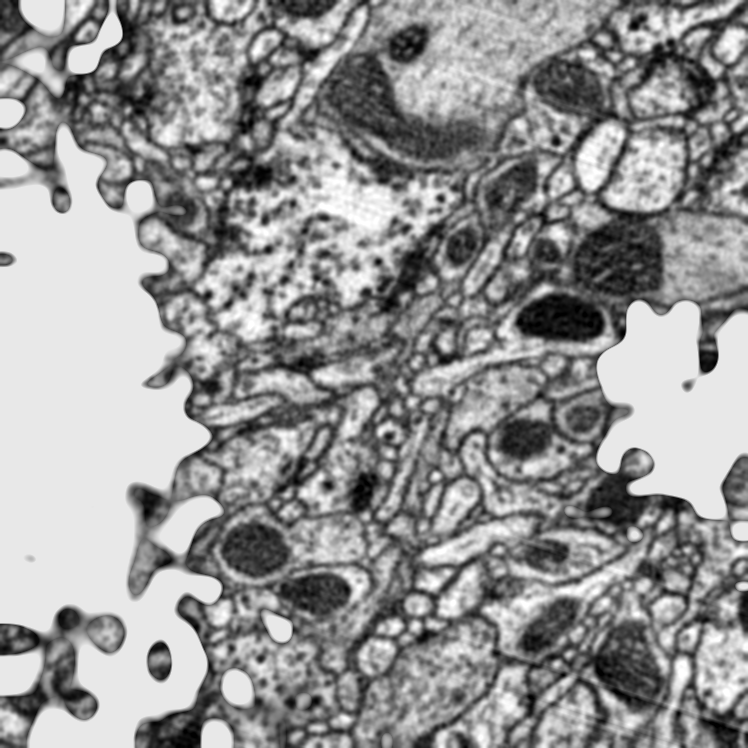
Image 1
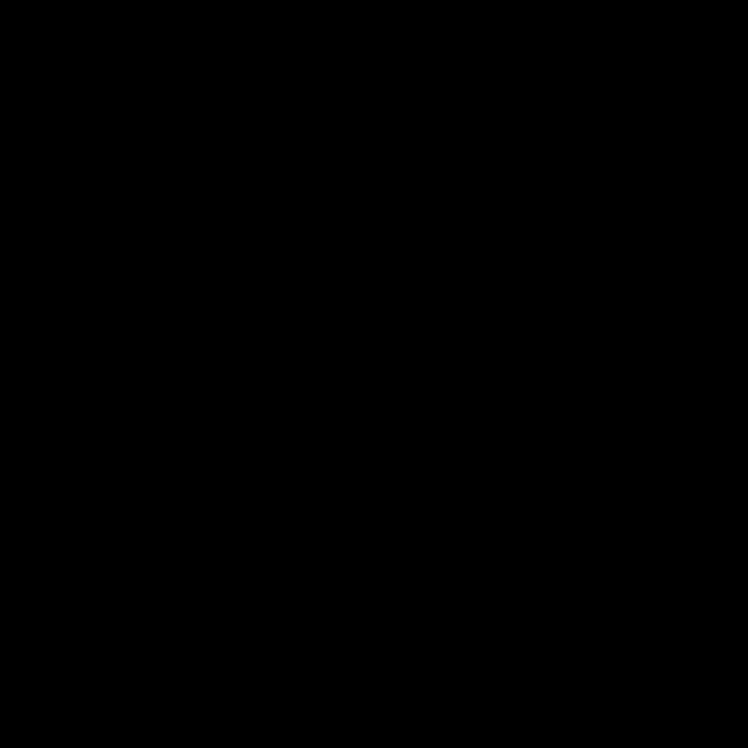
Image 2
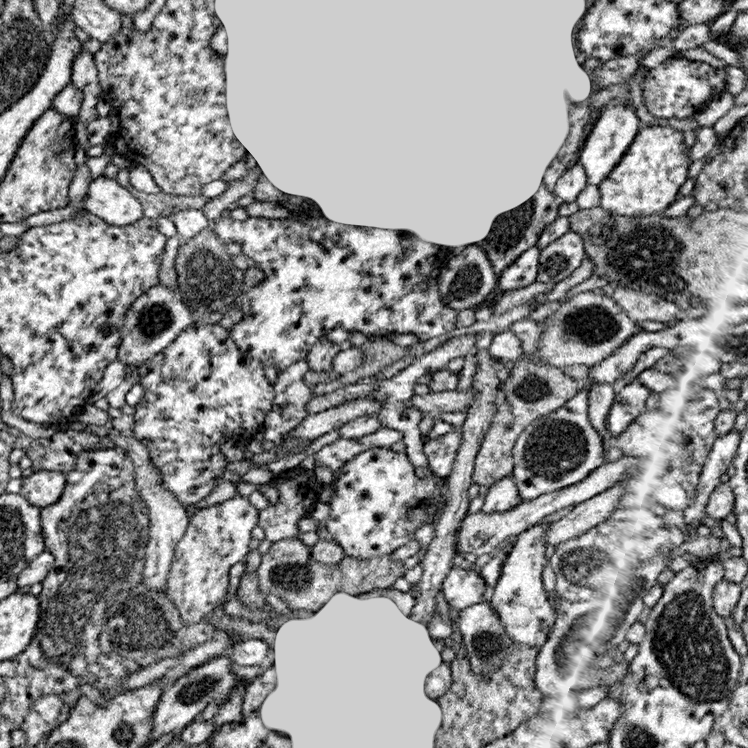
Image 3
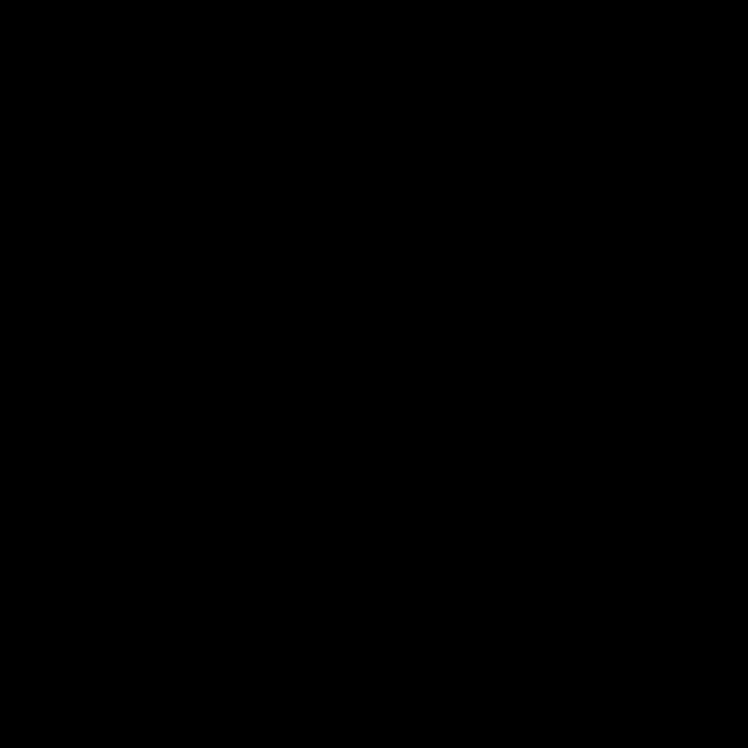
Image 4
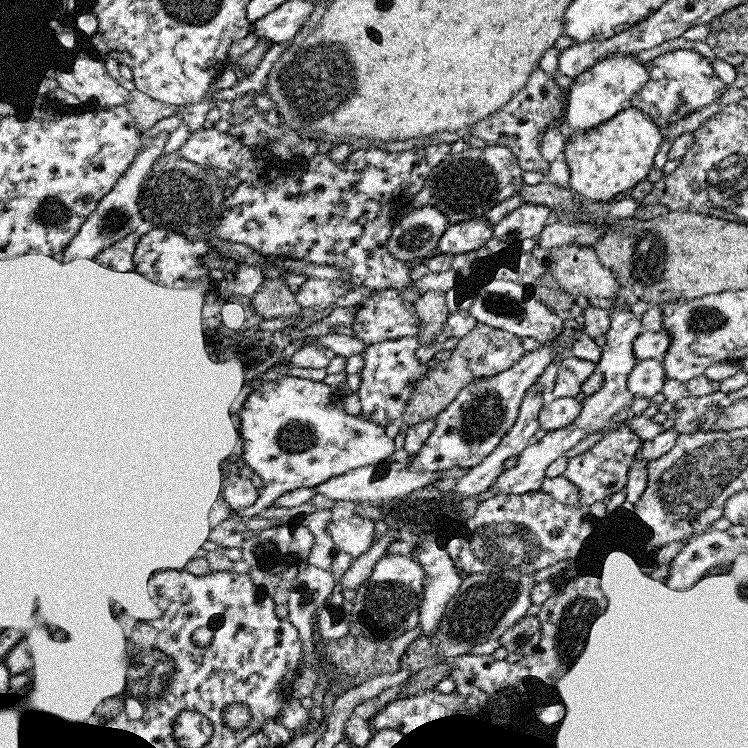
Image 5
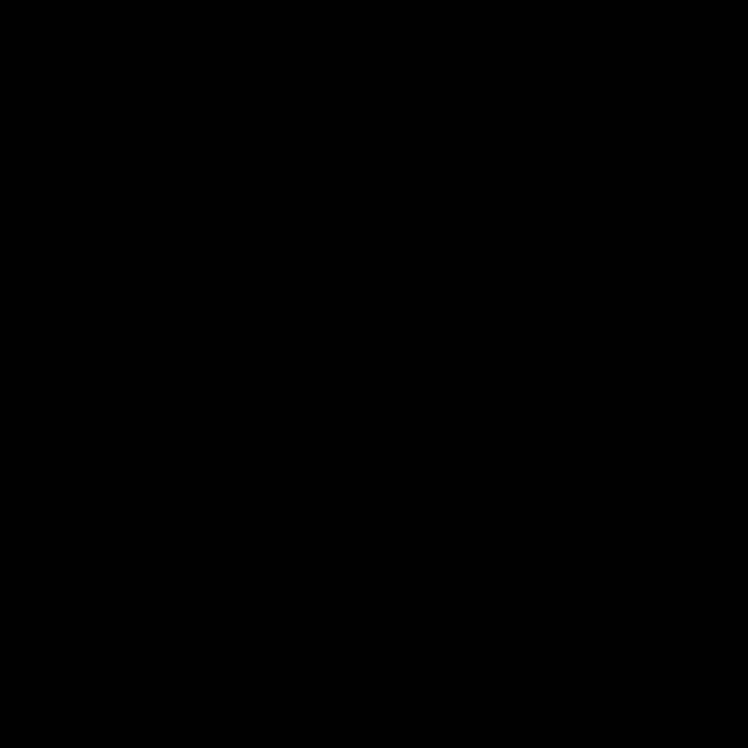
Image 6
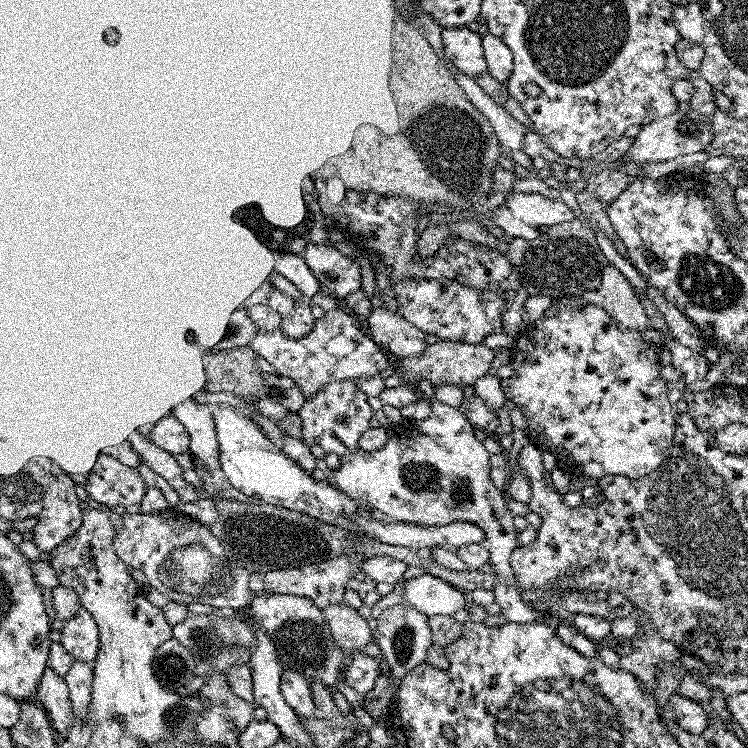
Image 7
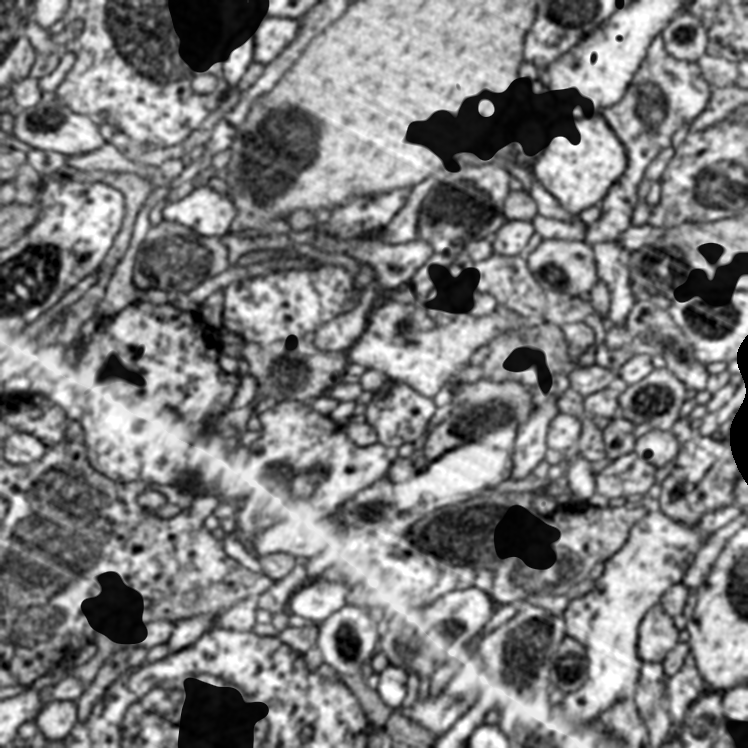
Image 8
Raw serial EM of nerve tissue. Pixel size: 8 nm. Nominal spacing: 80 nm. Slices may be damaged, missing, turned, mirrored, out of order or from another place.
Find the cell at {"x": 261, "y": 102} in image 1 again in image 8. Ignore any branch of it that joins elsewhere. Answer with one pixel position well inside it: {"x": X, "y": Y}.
{"x": 273, "y": 35}

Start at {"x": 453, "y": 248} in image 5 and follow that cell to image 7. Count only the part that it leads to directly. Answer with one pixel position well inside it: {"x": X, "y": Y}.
{"x": 293, "y": 267}

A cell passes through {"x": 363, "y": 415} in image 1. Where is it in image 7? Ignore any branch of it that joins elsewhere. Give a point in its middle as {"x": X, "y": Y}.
{"x": 432, "y": 472}

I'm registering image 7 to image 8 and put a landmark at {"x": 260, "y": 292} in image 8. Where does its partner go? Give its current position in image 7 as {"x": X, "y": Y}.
{"x": 479, "y": 297}

